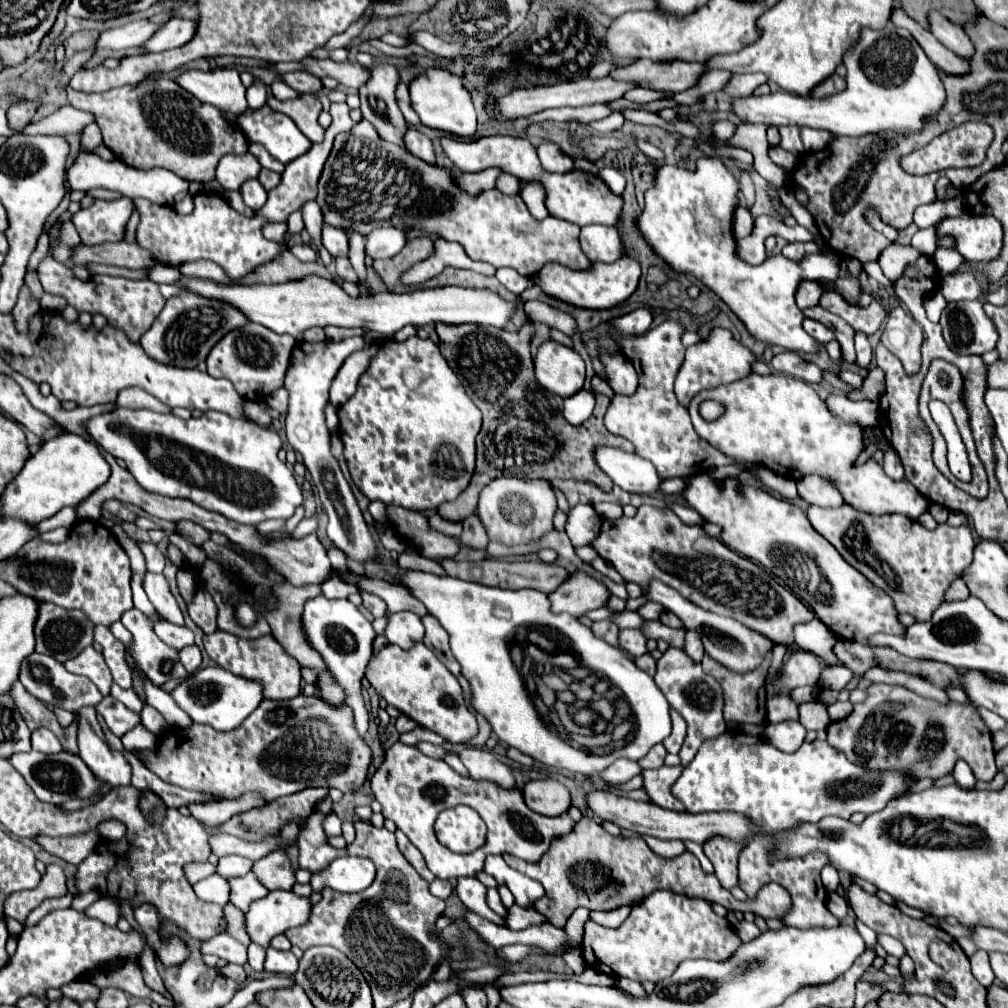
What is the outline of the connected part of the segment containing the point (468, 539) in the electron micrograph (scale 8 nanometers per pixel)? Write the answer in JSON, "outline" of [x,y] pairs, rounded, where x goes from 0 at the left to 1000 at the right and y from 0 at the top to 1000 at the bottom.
{"outline":[[[468,509],[458,519],[460,519],[460,529],[456,531],[456,537],[466,545],[482,545],[486,535],[484,535],[484,529],[482,529],[476,513],[472,509]]]}

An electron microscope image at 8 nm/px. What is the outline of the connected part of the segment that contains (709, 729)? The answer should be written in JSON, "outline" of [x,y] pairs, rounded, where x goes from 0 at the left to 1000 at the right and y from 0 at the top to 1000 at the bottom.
{"outline":[[[665,642],[655,654],[653,654],[653,666],[649,672],[651,680],[655,682],[655,686],[659,688],[659,691],[663,693],[663,697],[681,713],[683,717],[683,729],[679,733],[679,739],[675,743],[675,755],[677,761],[681,761],[694,737],[698,737],[698,733],[704,733],[706,729],[714,729],[720,725],[720,717],[716,711],[716,701],[718,701],[718,691],[716,691],[716,682],[714,678],[696,666],[694,658],[688,658],[677,644]]]}

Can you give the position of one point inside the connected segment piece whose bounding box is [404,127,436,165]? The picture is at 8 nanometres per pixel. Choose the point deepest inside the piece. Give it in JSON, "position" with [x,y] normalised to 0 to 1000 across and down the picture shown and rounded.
{"position":[416,144]}

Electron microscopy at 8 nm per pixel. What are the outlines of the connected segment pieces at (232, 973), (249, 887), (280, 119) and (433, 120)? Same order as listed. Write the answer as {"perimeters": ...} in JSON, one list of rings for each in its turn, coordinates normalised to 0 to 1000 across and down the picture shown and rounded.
{"perimeters":[[[[226,955],[226,957],[220,959],[218,963],[220,963],[224,969],[232,971],[234,975],[242,975],[242,973],[244,973],[244,963],[242,963],[240,957],[230,957],[230,955]]],[[[246,866],[242,870],[230,870],[230,872],[226,872],[226,876],[230,880],[228,896],[232,896],[240,904],[246,904],[246,900],[252,892],[258,892],[266,886],[266,882],[254,872],[252,866]]],[[[266,104],[254,110],[246,108],[242,114],[238,114],[238,118],[234,118],[234,122],[248,142],[260,142],[268,154],[282,164],[302,154],[306,146],[310,146],[310,140],[298,132],[290,118],[268,110]]],[[[425,68],[421,74],[413,76],[407,84],[409,106],[415,112],[419,124],[427,128],[437,128],[454,136],[468,136],[472,132],[472,110],[466,92],[460,88],[454,74],[438,68]]]]}

